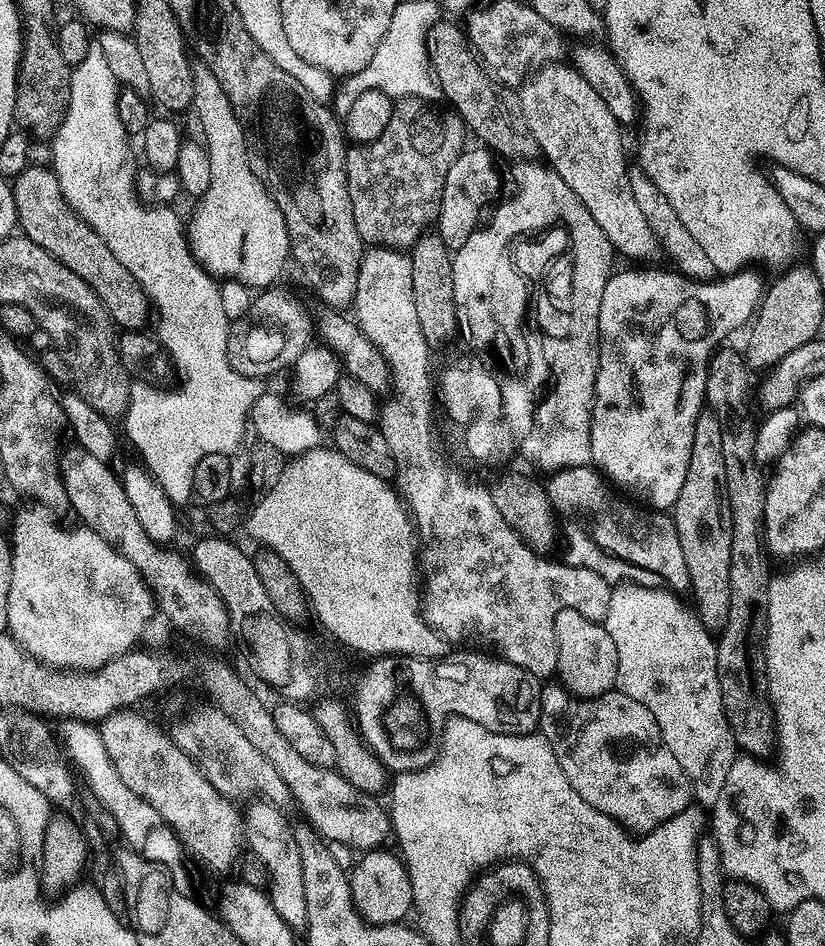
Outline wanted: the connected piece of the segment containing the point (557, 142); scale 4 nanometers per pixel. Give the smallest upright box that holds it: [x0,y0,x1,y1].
[518,61,657,262]

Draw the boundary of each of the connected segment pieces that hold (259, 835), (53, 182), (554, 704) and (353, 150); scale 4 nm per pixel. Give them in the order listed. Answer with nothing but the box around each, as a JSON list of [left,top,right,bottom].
[[244,800,307,930],[12,166,146,312],[538,683,693,834],[349,96,466,250]]

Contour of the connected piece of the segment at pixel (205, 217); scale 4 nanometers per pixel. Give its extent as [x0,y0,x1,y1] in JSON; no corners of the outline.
[186,123,290,290]

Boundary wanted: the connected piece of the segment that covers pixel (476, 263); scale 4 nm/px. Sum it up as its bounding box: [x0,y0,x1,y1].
[452,223,526,325]

